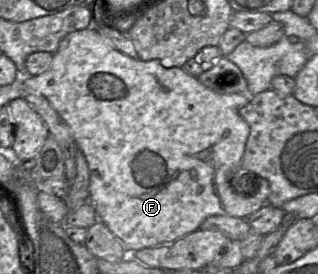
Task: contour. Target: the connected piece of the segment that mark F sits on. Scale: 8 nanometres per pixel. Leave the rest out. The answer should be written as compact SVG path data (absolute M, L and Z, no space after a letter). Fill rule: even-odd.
M96 26L66 35L60 41L47 71L39 75L23 77L25 93L44 96L70 127L78 149L83 152L88 162L89 202L94 206L98 220L102 221L123 242L124 248L128 251L168 245L198 230L202 223L211 216L222 215L246 219L268 203L270 195L268 180L241 168L246 142L250 134L250 127L240 114L240 110L249 102L247 93L219 94L204 86L197 77L188 74L182 68L166 68L159 60L143 61L127 56L109 44L98 32ZM244 185L254 193L258 189L262 197L246 197L243 191Z

